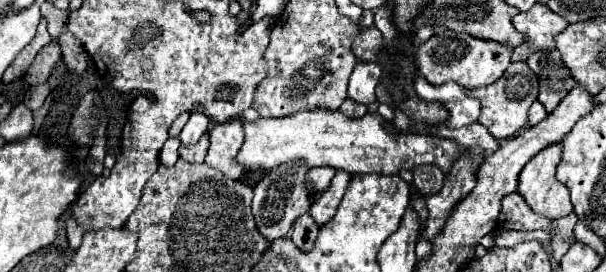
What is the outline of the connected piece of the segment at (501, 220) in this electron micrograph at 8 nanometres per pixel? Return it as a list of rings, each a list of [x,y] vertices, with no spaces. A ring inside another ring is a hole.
[[[512,192],[508,196],[502,198],[502,212],[498,216],[498,228],[494,232],[490,232],[484,240],[482,240],[482,246],[486,250],[494,248],[494,238],[498,234],[502,234],[504,230],[538,230],[538,228],[548,228],[550,232],[554,232],[552,228],[552,220],[544,218],[544,216],[538,216],[534,214],[524,198],[518,194],[518,192]]]

